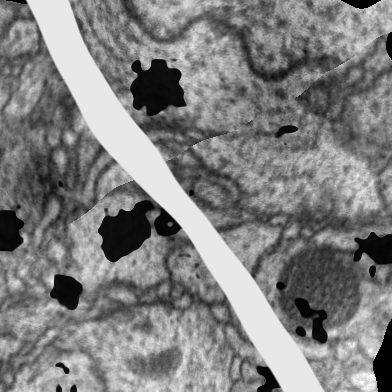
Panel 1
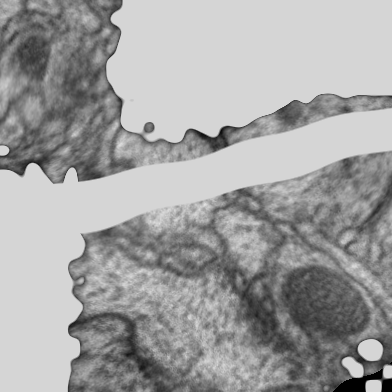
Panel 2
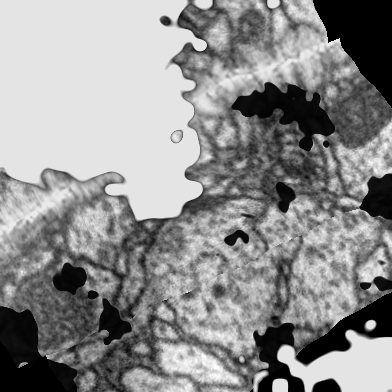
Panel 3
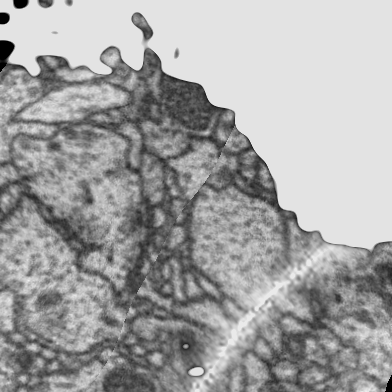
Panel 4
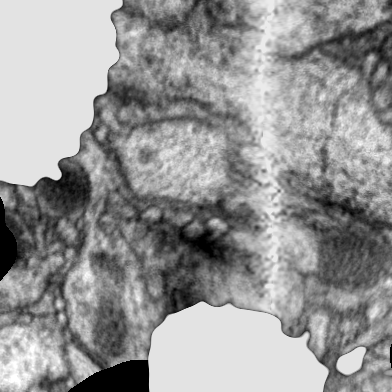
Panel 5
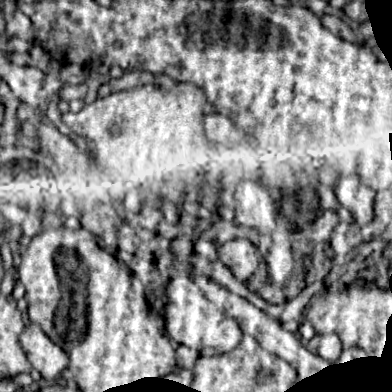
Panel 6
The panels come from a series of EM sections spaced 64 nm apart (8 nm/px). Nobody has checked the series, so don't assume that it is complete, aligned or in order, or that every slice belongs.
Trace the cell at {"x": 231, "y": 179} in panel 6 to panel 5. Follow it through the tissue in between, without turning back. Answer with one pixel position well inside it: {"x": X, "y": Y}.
{"x": 323, "y": 223}

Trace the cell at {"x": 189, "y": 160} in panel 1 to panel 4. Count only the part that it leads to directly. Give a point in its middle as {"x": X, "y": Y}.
{"x": 296, "y": 241}

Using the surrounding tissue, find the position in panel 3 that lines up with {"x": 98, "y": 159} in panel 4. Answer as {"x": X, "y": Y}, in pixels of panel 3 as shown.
{"x": 202, "y": 297}

